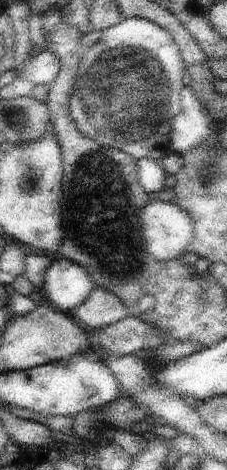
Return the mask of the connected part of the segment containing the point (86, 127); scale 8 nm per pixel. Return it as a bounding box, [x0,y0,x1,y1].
[68,19,186,164]

